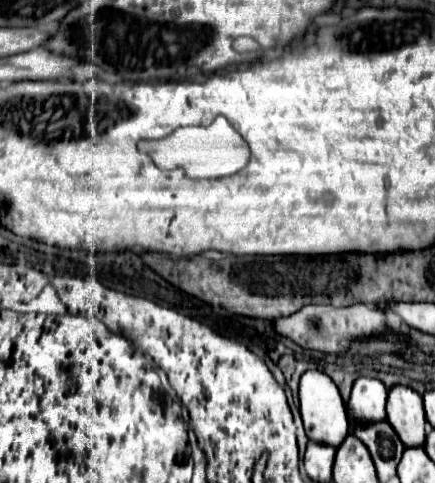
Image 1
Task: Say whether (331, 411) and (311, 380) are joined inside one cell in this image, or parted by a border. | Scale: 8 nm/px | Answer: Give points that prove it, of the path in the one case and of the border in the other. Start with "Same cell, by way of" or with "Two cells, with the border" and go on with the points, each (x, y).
Same cell, by way of (323, 396)

